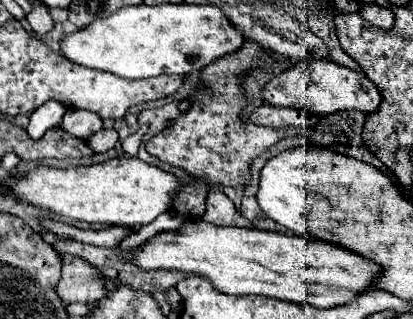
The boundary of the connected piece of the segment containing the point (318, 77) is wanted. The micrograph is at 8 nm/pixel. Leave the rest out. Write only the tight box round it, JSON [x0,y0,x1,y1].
[261,59,381,117]

